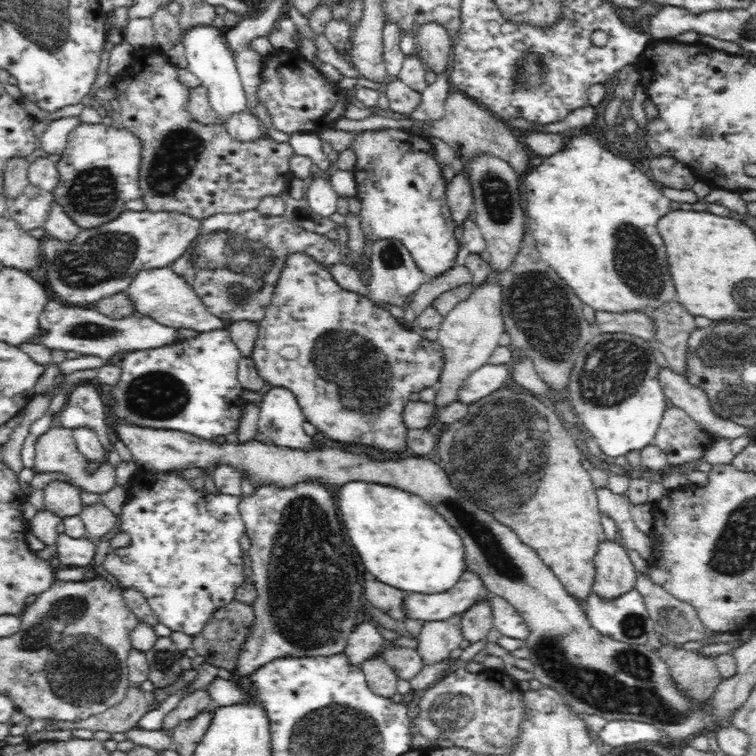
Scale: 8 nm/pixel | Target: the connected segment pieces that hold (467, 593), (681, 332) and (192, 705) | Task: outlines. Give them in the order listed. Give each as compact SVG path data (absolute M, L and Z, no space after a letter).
M467 570L459 577L458 584L442 593L410 594L404 597L404 612L408 608L410 618L446 621L453 616L464 615L491 597L478 574Z
M676 302L644 313L652 317L659 328L655 345L665 356L669 368L686 377L686 347L689 346L690 332L694 332L695 316Z
M197 689L188 696L183 697L176 708L170 710L162 719L161 730L166 734L172 734L180 722L192 720L204 709L211 709L212 699L205 689Z

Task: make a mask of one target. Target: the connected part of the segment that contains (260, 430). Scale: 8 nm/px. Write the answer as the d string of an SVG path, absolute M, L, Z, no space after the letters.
M271 387L259 402L256 433L252 440L282 444L282 448L316 448L302 429L305 416L294 394L284 387Z

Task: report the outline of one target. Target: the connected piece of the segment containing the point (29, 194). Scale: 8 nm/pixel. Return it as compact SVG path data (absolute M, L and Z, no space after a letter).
M29 183L20 196L10 199L5 216L17 222L25 231L34 230L48 220L54 202L52 192Z

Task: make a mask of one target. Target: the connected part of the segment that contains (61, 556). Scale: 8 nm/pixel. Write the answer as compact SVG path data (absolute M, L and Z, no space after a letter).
M65 532L57 536L55 546L55 554L65 567L90 564L96 550L96 542L88 538L70 538Z

